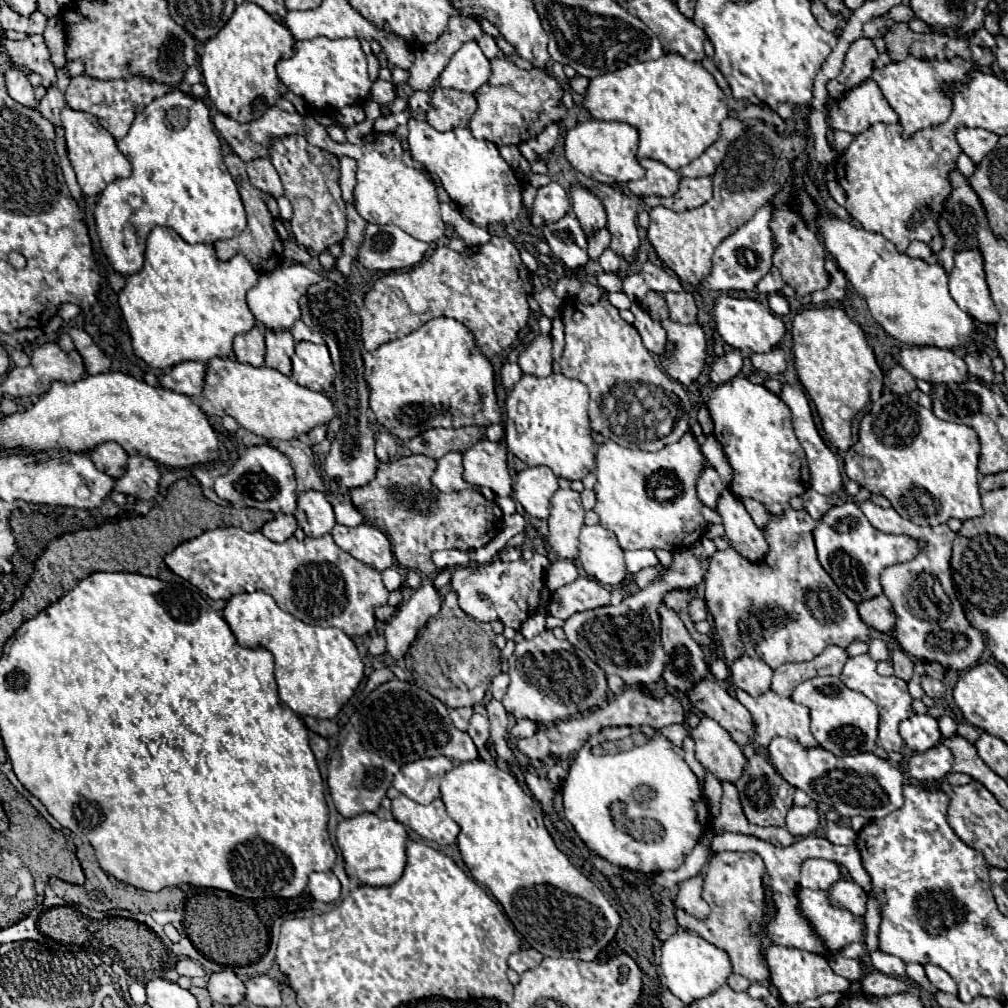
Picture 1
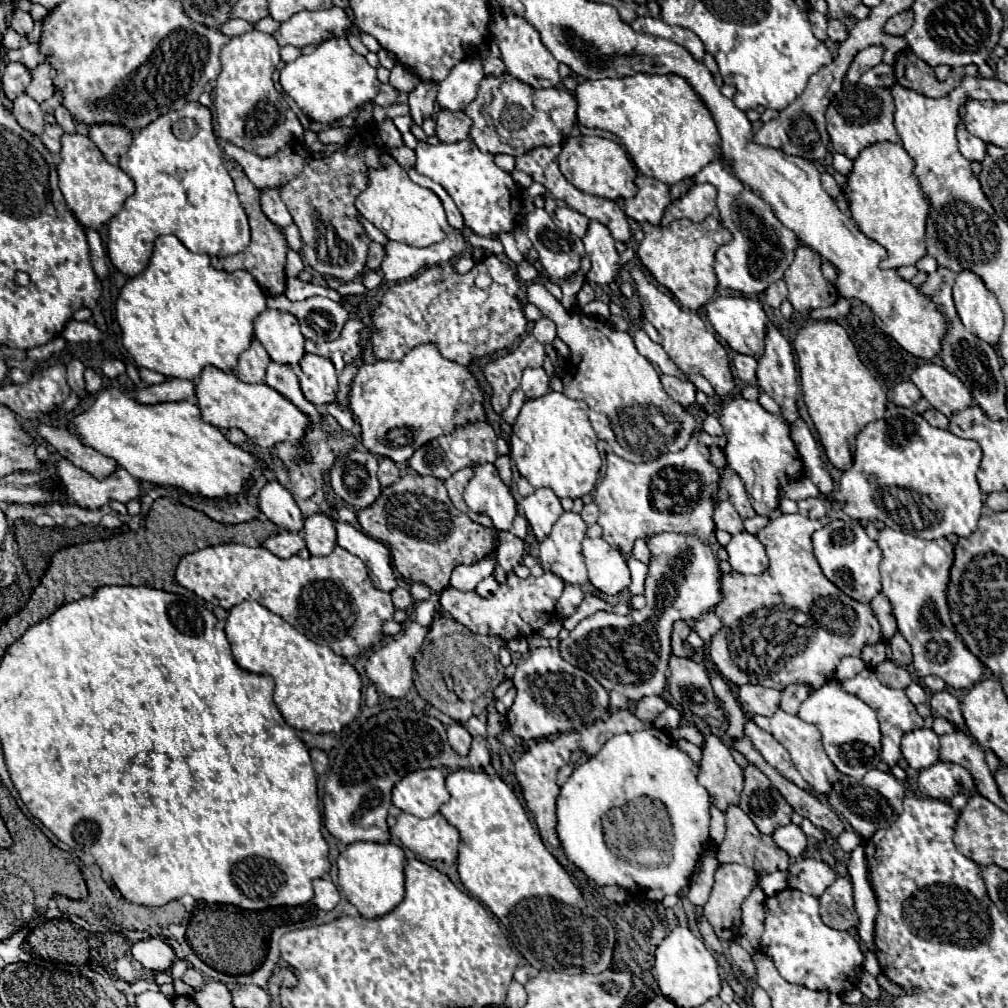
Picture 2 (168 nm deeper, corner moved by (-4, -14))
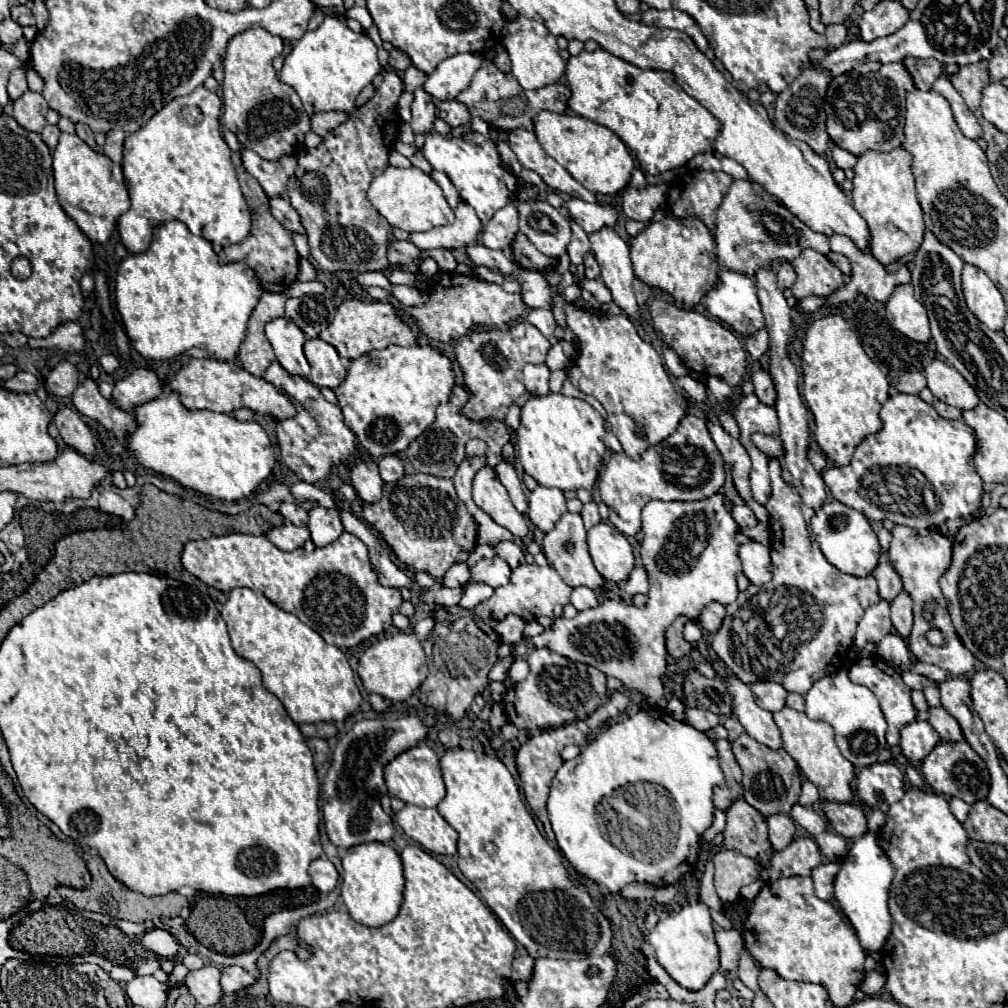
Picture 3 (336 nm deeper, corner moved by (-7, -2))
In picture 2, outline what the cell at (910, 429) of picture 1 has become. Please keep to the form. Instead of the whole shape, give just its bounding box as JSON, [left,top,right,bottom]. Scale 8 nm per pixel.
[833,402,983,538]

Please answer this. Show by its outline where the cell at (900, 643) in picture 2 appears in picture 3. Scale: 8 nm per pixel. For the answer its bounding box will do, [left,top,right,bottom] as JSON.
[890,592,912,638]

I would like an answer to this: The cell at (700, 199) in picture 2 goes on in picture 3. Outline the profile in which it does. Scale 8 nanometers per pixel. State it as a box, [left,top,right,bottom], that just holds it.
[668,170,732,232]

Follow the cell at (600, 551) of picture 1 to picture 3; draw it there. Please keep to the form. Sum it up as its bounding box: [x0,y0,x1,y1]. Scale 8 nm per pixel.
[588,524,634,582]

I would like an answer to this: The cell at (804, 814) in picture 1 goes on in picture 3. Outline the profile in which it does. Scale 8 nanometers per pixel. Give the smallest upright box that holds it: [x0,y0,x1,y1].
[766,814,794,850]

